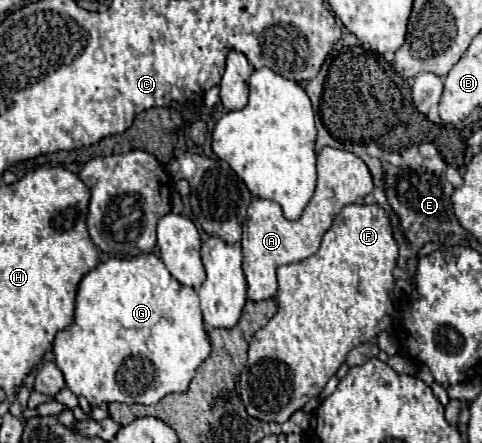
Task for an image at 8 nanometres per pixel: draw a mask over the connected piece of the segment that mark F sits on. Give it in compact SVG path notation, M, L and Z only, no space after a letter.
M348 204L342 208L342 212L334 218L332 226L328 228L328 232L324 234L322 238L322 244L320 244L320 250L312 256L308 256L306 260L302 262L296 262L296 264L288 264L288 266L280 266L278 268L278 294L276 294L276 300L278 300L278 312L268 320L266 326L262 326L252 342L250 342L250 348L248 348L248 362L246 362L246 368L242 370L240 374L240 396L242 396L242 402L246 406L246 412L262 422L286 422L296 410L304 408L304 404L316 396L318 392L322 392L322 388L326 386L326 382L336 374L336 370L340 368L340 364L346 360L346 354L350 348L362 344L362 342L372 342L376 340L376 336L382 332L382 330L388 330L390 324L392 324L392 318L394 318L394 276L392 276L392 270L396 266L396 258L398 258L398 246L396 246L396 240L392 238L392 230L390 230L390 222L388 222L388 216L386 212L372 204L372 206L366 206L366 204Z

